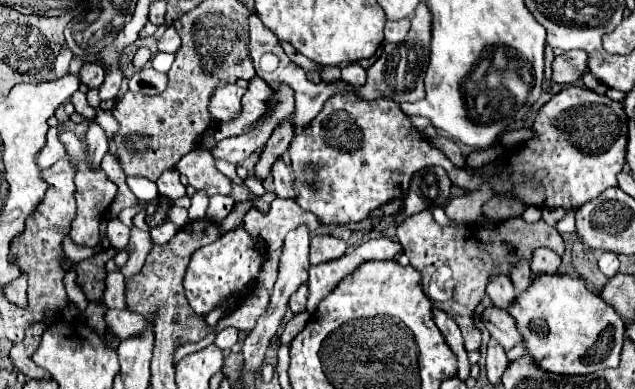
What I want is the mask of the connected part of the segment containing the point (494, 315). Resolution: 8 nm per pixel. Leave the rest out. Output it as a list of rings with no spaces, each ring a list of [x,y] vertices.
[[[496,306],[486,308],[482,314],[482,324],[490,332],[490,336],[502,344],[504,350],[520,344],[520,334],[516,334],[516,322],[512,322],[512,316],[506,310],[500,310]]]

